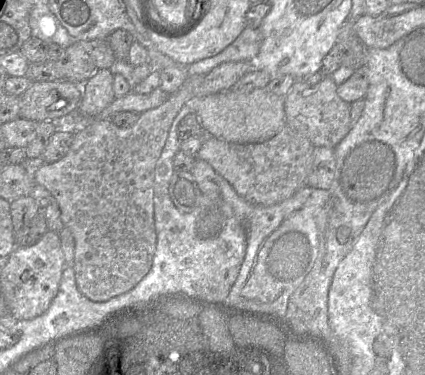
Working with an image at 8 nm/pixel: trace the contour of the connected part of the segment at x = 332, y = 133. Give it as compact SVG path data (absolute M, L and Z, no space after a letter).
M330 76L314 85L305 81L293 84L285 97L286 125L306 137L315 147L335 148L352 128L350 104L337 94L338 85Z

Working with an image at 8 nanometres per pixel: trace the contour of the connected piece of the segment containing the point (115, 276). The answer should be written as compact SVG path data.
M188 75L187 79L180 86L180 88L176 92L170 94L168 99L162 105L141 113L138 117L138 120L131 127L120 128L116 126L110 119L94 119L87 125L82 126L79 130L74 132L73 141L69 151L62 159L54 163L45 163L35 171L34 181L36 185L38 184L43 186L57 202L61 212L61 220L64 226L67 227L73 235L75 243L73 268L76 276L76 283L82 295L87 297L89 300L94 302L104 302L109 299L121 296L134 288L149 272L156 248L156 230L153 202L155 166L165 146L174 118L188 101L196 97L197 88L202 85L204 78L205 75Z

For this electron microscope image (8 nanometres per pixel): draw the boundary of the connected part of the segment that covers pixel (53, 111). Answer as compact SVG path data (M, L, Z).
M68 80L33 81L19 96L19 115L35 123L55 121L78 111L81 99L81 84Z

